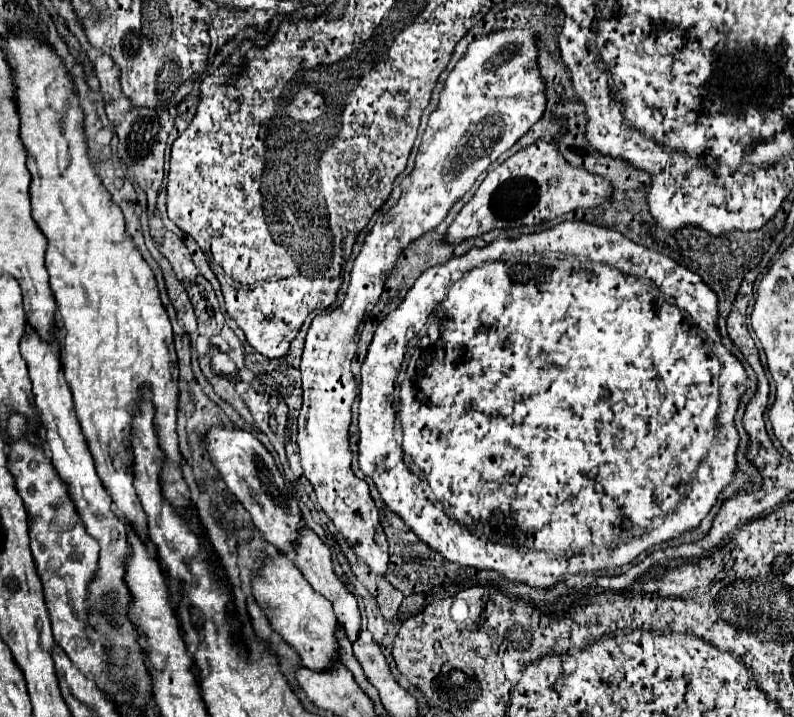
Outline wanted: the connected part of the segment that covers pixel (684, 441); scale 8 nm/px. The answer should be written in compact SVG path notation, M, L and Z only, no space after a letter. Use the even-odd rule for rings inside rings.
M580 220L562 222L550 230L530 234L530 236L518 236L516 240L508 240L502 236L486 248L474 248L462 258L454 258L442 266L432 266L408 290L402 304L394 312L390 312L388 318L378 326L374 340L368 348L368 356L362 364L360 440L358 440L360 470L374 480L380 496L384 498L384 504L390 510L394 510L416 532L416 536L422 542L430 544L432 550L438 550L450 562L458 562L462 566L472 566L478 570L494 570L512 582L528 584L528 586L536 586L536 588L552 588L558 580L572 576L572 574L580 574L580 572L596 574L598 570L605 568L626 566L636 556L640 556L644 550L648 550L650 546L660 544L668 538L680 536L680 534L696 528L700 524L700 520L716 504L716 498L722 492L722 488L734 480L734 468L736 468L734 452L738 448L738 432L734 428L734 414L738 408L738 400L740 400L742 392L746 390L744 388L746 372L744 372L742 364L738 362L738 358L720 344L720 336L716 332L716 316L718 316L718 298L702 282L702 278L698 274L676 264L672 258L668 258L660 252L648 250L648 248L624 238L616 230L606 230L606 228L592 226L592 224L586 224ZM438 302L442 302L438 310L444 310L446 320L442 316L440 326L430 324L428 332L420 338L418 350L414 352L414 356L406 368L406 378L404 378L402 390L400 390L402 406L398 407L396 380L402 370L408 342L410 342L410 338L414 338L422 332L426 318L430 318L430 314L434 312L434 306L438 306ZM718 360L722 362L722 378L720 378L722 406L720 406L720 388L718 388L718 372L720 372ZM716 414L718 414L718 438L714 438ZM588 546L598 546L598 548L594 548L594 558L592 556L588 558L588 554L582 552ZM538 550L548 552L558 558L542 558L538 554Z

